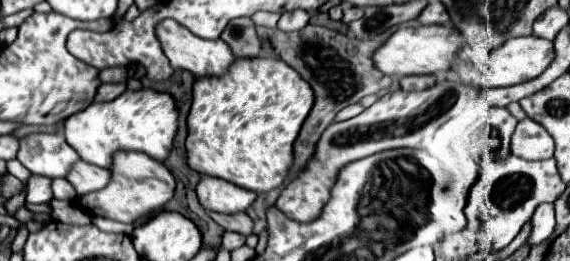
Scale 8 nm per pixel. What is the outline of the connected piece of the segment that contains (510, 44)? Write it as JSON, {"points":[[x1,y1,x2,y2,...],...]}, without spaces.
{"points":[[515,37,505,41,503,45,499,45,499,49,493,49,487,57,485,69,471,69,465,63,459,63,455,71,459,71,457,79,467,83,467,85,475,85,475,87,511,87,517,83,525,83,529,79,535,79,537,75,541,75,547,65,553,61,553,43,541,37]]}

